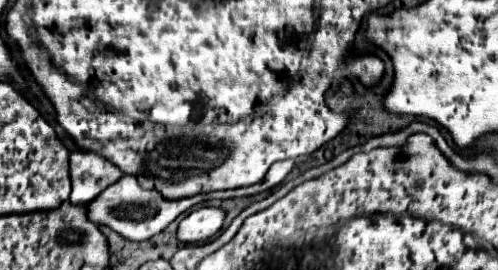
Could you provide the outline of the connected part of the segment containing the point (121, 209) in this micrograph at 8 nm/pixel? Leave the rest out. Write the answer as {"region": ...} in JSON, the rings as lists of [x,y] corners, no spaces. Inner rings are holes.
{"region":[[[122,176],[116,184],[108,186],[100,196],[96,196],[96,200],[92,200],[92,204],[86,206],[86,212],[88,220],[92,220],[98,226],[112,228],[126,240],[148,240],[154,234],[160,234],[176,216],[180,216],[198,202],[202,202],[200,194],[168,202],[156,190],[142,190],[134,176]]]}

